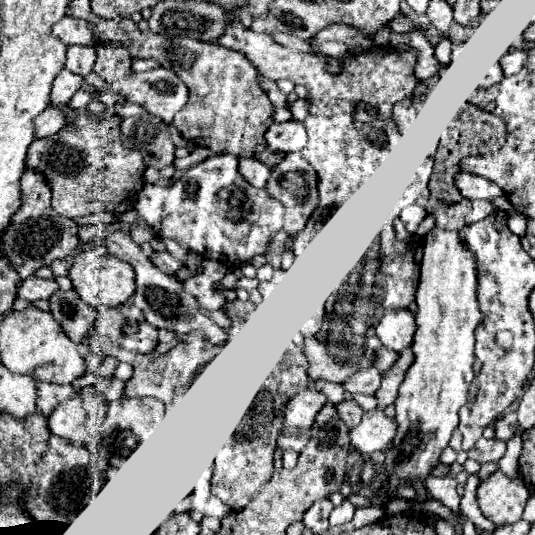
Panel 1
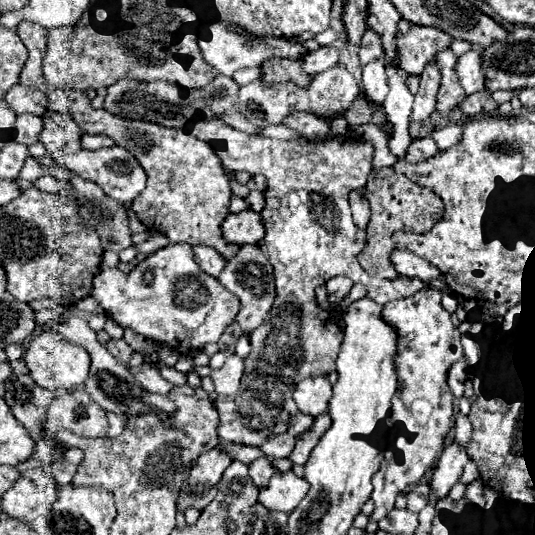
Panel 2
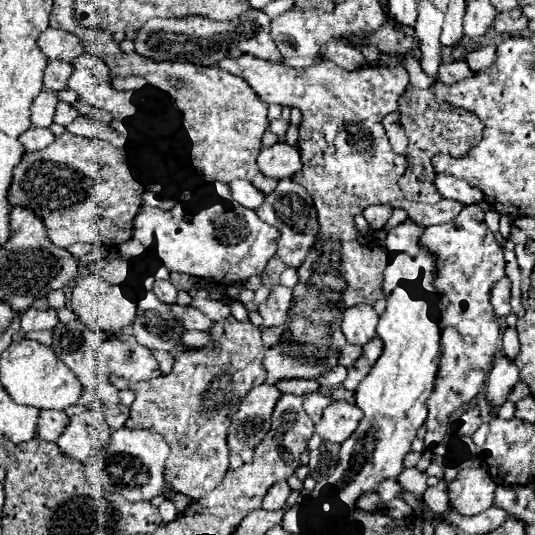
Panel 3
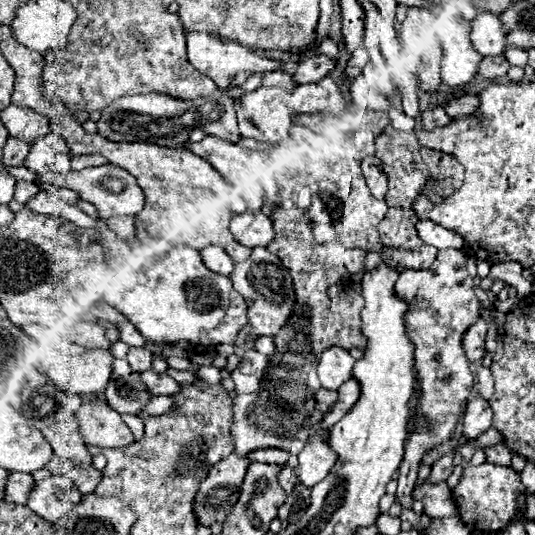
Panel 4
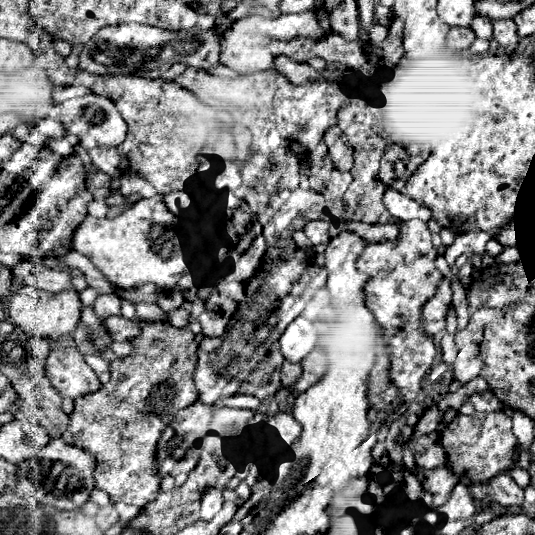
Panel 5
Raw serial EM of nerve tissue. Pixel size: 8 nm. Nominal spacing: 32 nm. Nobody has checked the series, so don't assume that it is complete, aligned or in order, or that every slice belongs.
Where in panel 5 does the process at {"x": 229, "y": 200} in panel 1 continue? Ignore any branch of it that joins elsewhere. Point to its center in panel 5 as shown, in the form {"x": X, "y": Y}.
{"x": 146, "y": 245}

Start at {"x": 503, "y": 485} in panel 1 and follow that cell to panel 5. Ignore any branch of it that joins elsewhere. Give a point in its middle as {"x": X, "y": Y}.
{"x": 440, "y": 483}

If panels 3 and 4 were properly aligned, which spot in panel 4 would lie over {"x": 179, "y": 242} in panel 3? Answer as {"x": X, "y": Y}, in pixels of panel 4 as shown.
{"x": 152, "y": 308}

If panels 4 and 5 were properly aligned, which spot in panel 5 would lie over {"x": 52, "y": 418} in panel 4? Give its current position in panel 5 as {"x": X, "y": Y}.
{"x": 18, "y": 363}

